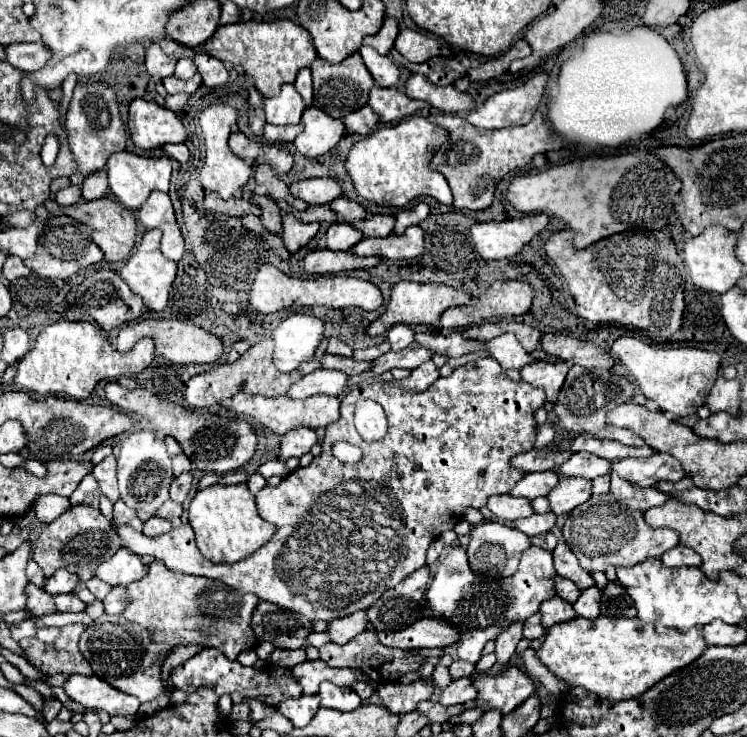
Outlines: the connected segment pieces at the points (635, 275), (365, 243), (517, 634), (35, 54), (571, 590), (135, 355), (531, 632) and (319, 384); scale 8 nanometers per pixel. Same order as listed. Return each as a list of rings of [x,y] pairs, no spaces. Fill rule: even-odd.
[[[566,229],[554,233],[546,241],[544,251],[564,275],[570,295],[576,301],[576,313],[582,319],[592,323],[622,323],[626,327],[636,327],[656,341],[668,341],[680,329],[684,313],[686,267],[668,233],[654,231],[652,239],[650,233],[616,233],[578,251],[572,249],[572,231]]]
[[[408,227],[404,235],[388,235],[376,239],[362,239],[352,247],[352,253],[358,257],[380,255],[384,259],[412,259],[422,255],[424,233],[420,227]]]
[[[512,623],[508,631],[500,633],[496,639],[496,667],[506,667],[510,657],[514,655],[516,643],[522,639],[522,623]]]
[[[26,43],[26,45],[8,45],[6,47],[6,61],[20,69],[20,71],[36,71],[48,61],[48,49],[42,43]]]
[[[556,577],[554,589],[556,589],[556,595],[562,597],[564,601],[568,601],[568,603],[574,603],[580,595],[580,589],[570,579],[564,579],[564,577]]]
[[[58,321],[48,325],[38,339],[34,341],[34,347],[24,355],[24,359],[16,367],[14,383],[20,385],[24,391],[32,395],[62,395],[72,399],[86,399],[90,397],[94,385],[98,381],[114,381],[122,375],[134,377],[142,369],[146,369],[154,359],[154,341],[152,339],[140,339],[128,353],[120,355],[108,339],[104,339],[92,323],[88,321]]]
[[[536,613],[524,621],[524,637],[526,639],[540,639],[540,637],[544,637],[544,633],[546,631],[542,627],[542,615],[540,613]]]
[[[316,369],[308,375],[304,375],[298,383],[294,383],[288,391],[288,399],[308,399],[312,395],[344,395],[344,383],[346,375],[342,371],[332,371],[332,369]]]

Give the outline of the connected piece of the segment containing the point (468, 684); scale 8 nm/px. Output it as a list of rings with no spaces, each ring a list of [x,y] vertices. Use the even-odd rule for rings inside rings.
[[[456,679],[446,689],[442,689],[440,705],[444,705],[444,707],[462,705],[474,697],[476,697],[476,687],[472,687],[472,681],[470,679]]]

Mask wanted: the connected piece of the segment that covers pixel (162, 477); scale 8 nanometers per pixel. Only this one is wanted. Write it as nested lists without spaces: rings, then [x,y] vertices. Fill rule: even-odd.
[[[148,429],[134,431],[120,443],[120,455],[118,455],[120,499],[134,511],[144,513],[146,517],[154,517],[158,507],[168,499],[172,477],[174,477],[172,465],[166,453],[164,439],[154,431],[148,431]]]

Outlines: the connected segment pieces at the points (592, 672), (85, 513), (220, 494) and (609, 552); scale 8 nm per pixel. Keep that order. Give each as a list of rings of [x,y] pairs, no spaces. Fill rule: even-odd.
[[[576,617],[548,629],[536,657],[568,687],[584,687],[608,701],[624,701],[638,697],[642,691],[670,675],[674,669],[686,667],[706,649],[700,627],[680,633],[662,625],[648,625],[642,619],[610,619]]]
[[[78,505],[42,529],[42,533],[34,541],[32,559],[42,567],[46,579],[56,569],[68,569],[78,575],[80,583],[86,583],[92,577],[94,567],[104,559],[108,559],[110,555],[114,555],[116,549],[120,547],[122,547],[122,541],[116,535],[114,525],[102,515],[100,509]]]
[[[246,483],[228,487],[212,485],[200,489],[190,503],[188,519],[196,533],[196,545],[200,553],[212,563],[236,563],[240,559],[246,559],[262,545],[266,545],[274,535],[274,527],[260,519],[254,495],[248,491]]]
[[[612,493],[594,495],[576,511],[570,511],[562,527],[564,539],[578,557],[580,567],[588,573],[606,571],[608,565],[632,567],[646,559],[660,559],[664,551],[678,545],[678,535],[672,529],[650,529],[644,523],[642,511],[632,511],[614,499]]]

